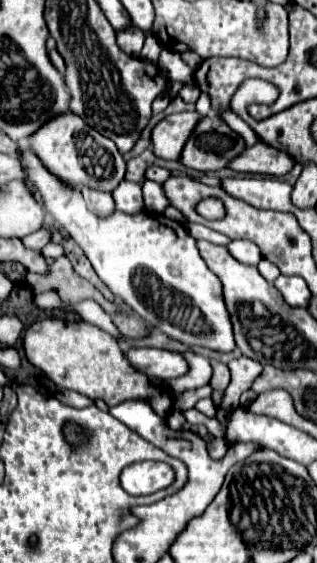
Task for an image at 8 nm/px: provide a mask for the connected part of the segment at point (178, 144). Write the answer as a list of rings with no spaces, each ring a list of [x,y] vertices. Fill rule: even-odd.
[[[181,112],[181,114],[171,114],[163,118],[153,128],[153,134],[151,134],[153,152],[167,160],[179,160],[185,148],[185,142],[189,140],[199,118],[201,116],[197,112]]]

